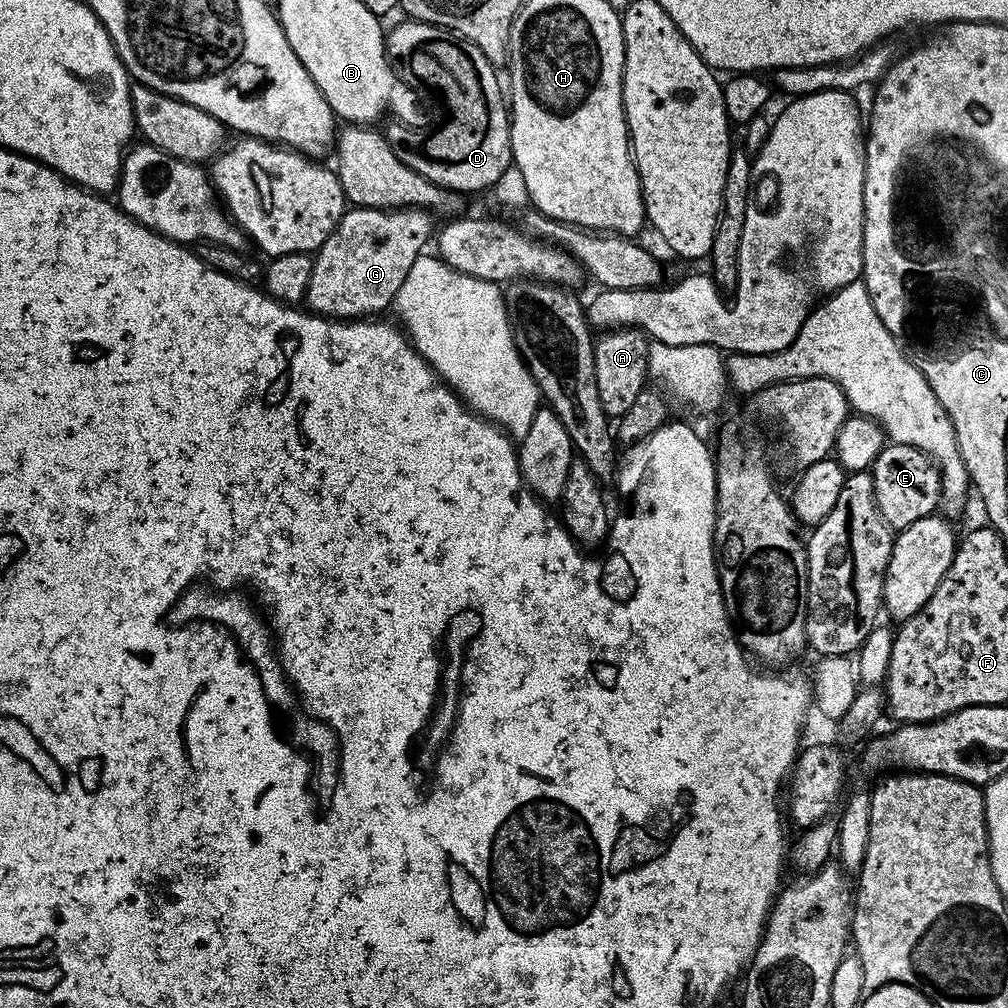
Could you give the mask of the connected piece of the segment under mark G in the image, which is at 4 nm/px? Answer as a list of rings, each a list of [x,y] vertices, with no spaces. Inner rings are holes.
[[[349,207],[338,226],[322,242],[322,246],[314,254],[310,286],[306,304],[317,316],[327,316],[334,320],[358,320],[376,318],[384,311],[391,309],[396,303],[398,290],[402,290],[402,282],[406,282],[406,274],[410,274],[410,266],[425,251],[424,243],[433,235],[433,213],[422,208],[357,208]]]

